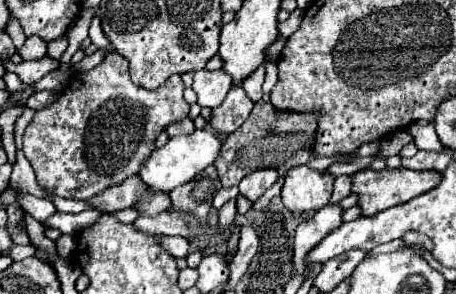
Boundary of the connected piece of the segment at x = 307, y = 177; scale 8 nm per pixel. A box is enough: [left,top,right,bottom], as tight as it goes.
[281,166,335,212]

